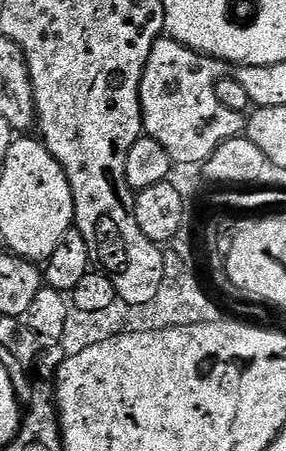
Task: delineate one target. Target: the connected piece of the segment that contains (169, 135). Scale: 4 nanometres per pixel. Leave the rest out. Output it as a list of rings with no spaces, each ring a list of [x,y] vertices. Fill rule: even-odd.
[[[160,38],[149,54],[149,62],[145,66],[145,74],[139,87],[139,101],[143,111],[143,131],[153,142],[161,142],[165,146],[165,154],[169,154],[172,165],[195,164],[201,166],[223,142],[234,136],[242,136],[245,132],[244,113],[234,112],[221,102],[217,102],[217,82],[228,75],[229,68],[222,60],[214,56],[205,56],[194,52],[183,44],[170,38]]]

